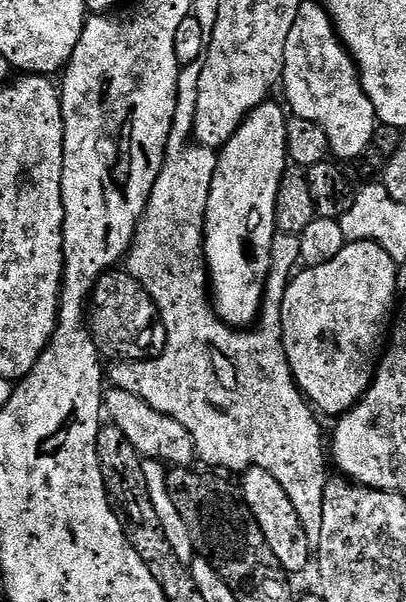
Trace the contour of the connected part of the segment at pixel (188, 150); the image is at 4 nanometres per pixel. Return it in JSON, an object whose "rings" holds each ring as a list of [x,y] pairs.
{"rings":[[[195,63],[194,65],[184,64],[182,66],[179,75],[179,98],[177,99],[177,107],[175,108],[175,114],[173,115],[173,127],[171,128],[169,139],[167,140],[167,154],[163,160],[161,175],[153,187],[151,198],[147,200],[147,209],[143,212],[143,217],[135,229],[135,240],[125,258],[126,272],[130,273],[132,277],[137,278],[137,280],[145,287],[145,291],[151,293],[151,298],[155,301],[159,323],[160,326],[162,327],[163,325],[165,329],[167,343],[162,349],[161,355],[157,356],[155,359],[143,359],[141,361],[127,361],[131,359],[125,359],[122,360],[125,362],[113,366],[112,369],[110,367],[109,379],[116,388],[137,394],[139,397],[145,399],[154,410],[161,411],[162,414],[167,414],[170,417],[177,419],[178,422],[180,419],[203,419],[205,423],[207,423],[209,419],[211,419],[211,421],[217,421],[217,423],[213,423],[213,425],[215,425],[213,435],[205,433],[205,439],[203,439],[205,445],[209,445],[209,441],[211,441],[211,437],[213,437],[213,447],[211,447],[211,449],[203,449],[202,455],[205,455],[205,457],[201,463],[207,465],[210,459],[213,459],[213,467],[215,467],[215,459],[217,459],[217,467],[222,467],[223,469],[227,468],[231,471],[236,471],[236,473],[242,473],[244,470],[250,469],[252,465],[261,466],[261,468],[268,470],[273,477],[281,483],[283,488],[285,488],[290,501],[297,507],[297,513],[301,519],[302,526],[305,527],[306,537],[309,539],[311,545],[315,547],[318,546],[321,537],[322,516],[324,514],[324,493],[329,480],[329,472],[327,473],[328,462],[325,458],[325,441],[322,441],[323,429],[319,426],[318,421],[320,418],[317,416],[316,410],[310,405],[310,402],[303,396],[301,388],[296,384],[295,377],[291,374],[287,353],[284,351],[283,314],[281,312],[281,301],[278,293],[279,289],[278,287],[276,289],[276,287],[273,286],[273,283],[266,286],[266,293],[263,298],[263,308],[257,318],[257,326],[259,325],[259,329],[232,327],[226,321],[222,320],[218,312],[213,308],[213,297],[209,292],[209,274],[203,256],[202,227],[203,219],[207,215],[211,180],[215,174],[215,168],[217,167],[219,159],[216,150],[212,148],[212,146],[199,144],[193,136],[195,132],[195,108],[197,107],[197,95],[199,94],[199,70],[200,66]]]}

